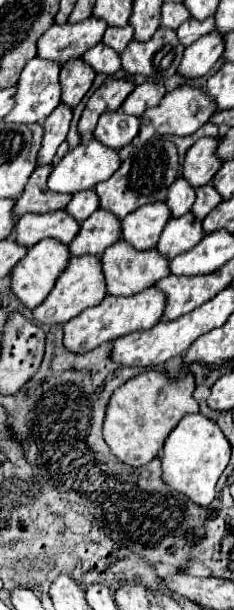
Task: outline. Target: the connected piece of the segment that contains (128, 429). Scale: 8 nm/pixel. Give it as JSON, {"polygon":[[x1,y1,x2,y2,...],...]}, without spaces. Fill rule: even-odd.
{"polygon":[[146,370,136,378,124,382,114,390,106,418,104,418,104,440,112,454,128,466,144,466,158,456,164,446,166,436,174,430,182,416,198,412,198,402,194,400,194,378,188,374,178,382,170,382,162,372]]}

